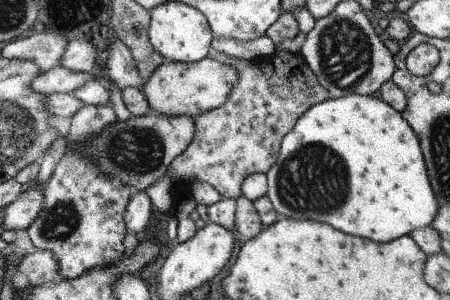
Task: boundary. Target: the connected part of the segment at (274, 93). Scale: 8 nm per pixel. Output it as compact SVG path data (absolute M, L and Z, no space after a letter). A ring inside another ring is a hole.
M212 49L209 57L237 69L238 82L221 107L193 117L193 142L166 172L175 187L172 211L177 208L179 196L192 196L192 187L196 183L211 184L222 199L236 200L243 196L242 185L248 178L270 172L277 163L283 138L293 130L303 113L315 104L330 99L329 92L323 88L300 53L293 54L289 60L279 58L274 52L270 56L245 61Z

